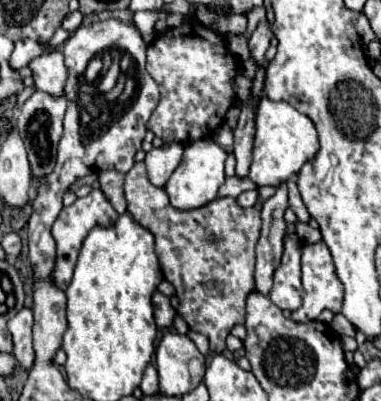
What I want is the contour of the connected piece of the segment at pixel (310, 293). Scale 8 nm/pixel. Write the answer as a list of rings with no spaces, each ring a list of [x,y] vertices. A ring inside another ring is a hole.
[[[319,241],[315,245],[301,243],[301,267],[303,267],[303,305],[293,311],[293,321],[307,323],[319,317],[321,311],[329,309],[333,313],[339,313],[343,307],[343,283],[339,281],[333,265],[333,257],[329,247]]]

